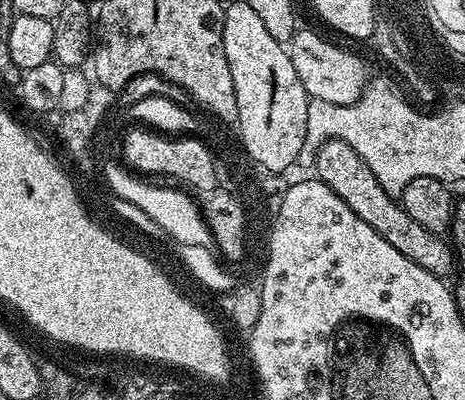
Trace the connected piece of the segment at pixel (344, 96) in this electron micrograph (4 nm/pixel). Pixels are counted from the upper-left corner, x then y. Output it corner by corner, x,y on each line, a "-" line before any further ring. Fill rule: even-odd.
296,29
290,35
285,49
291,55
293,68
297,68
297,76
301,76
301,84
305,84
308,99
328,101
335,105
353,105
369,79
369,72
357,55
326,42
311,30

